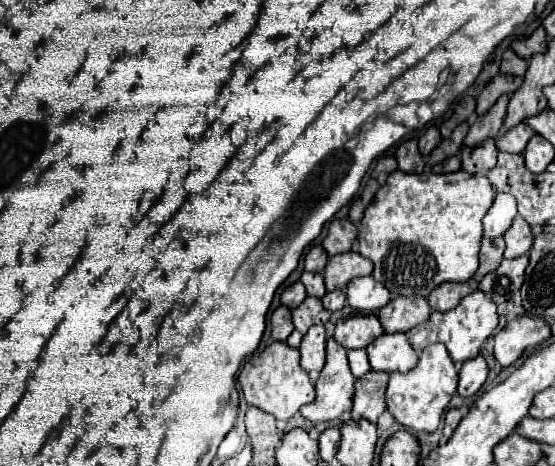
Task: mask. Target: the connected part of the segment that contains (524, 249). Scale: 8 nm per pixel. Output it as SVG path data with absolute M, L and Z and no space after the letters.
M517 216L513 226L503 236L503 240L505 240L505 258L517 258L517 256L527 254L533 244L529 224L525 220L521 220L521 216Z

